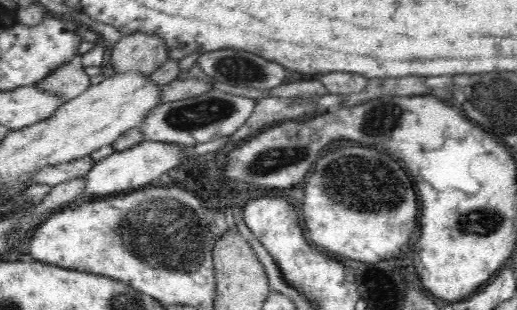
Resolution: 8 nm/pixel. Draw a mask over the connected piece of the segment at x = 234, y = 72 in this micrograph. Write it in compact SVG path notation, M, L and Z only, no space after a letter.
M224 49L202 52L195 62L213 81L271 90L282 85L286 68L255 53Z

